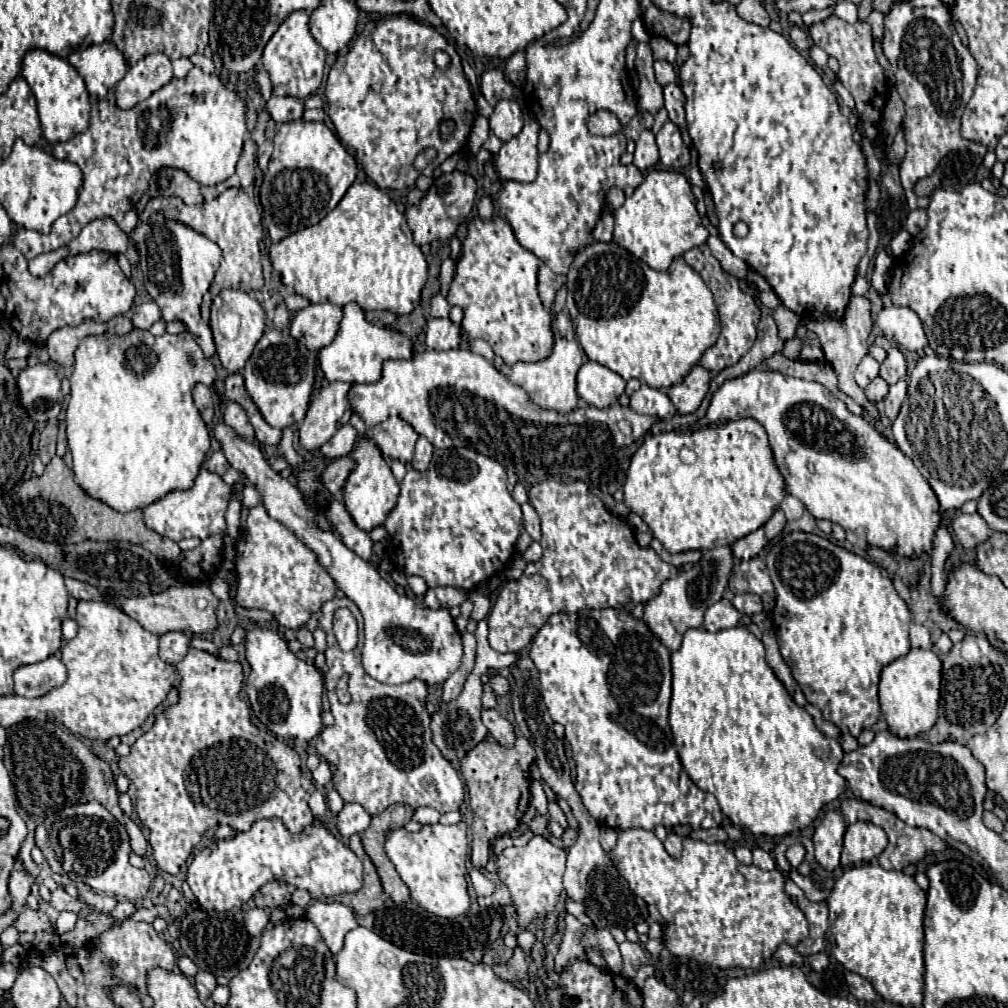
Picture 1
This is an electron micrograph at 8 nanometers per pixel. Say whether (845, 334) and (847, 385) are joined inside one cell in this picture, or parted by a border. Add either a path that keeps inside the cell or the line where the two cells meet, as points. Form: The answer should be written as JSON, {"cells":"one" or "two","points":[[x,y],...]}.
{"cells":"one","points":[[843,360]]}

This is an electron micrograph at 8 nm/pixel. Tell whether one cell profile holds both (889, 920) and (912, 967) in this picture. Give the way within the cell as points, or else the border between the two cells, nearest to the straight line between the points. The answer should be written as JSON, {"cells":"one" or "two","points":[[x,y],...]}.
{"cells":"one","points":[[914,946],[918,962]]}

